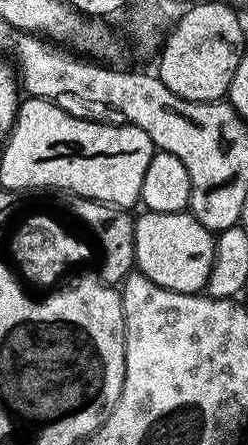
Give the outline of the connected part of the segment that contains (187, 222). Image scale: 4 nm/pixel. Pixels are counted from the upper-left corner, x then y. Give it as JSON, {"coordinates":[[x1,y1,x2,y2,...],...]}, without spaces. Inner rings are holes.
{"coordinates":[[142,211,134,223,134,263,137,272,144,274,161,289,177,293,201,294,210,284,210,268,218,253,215,234,200,224,193,213,152,213]]}

